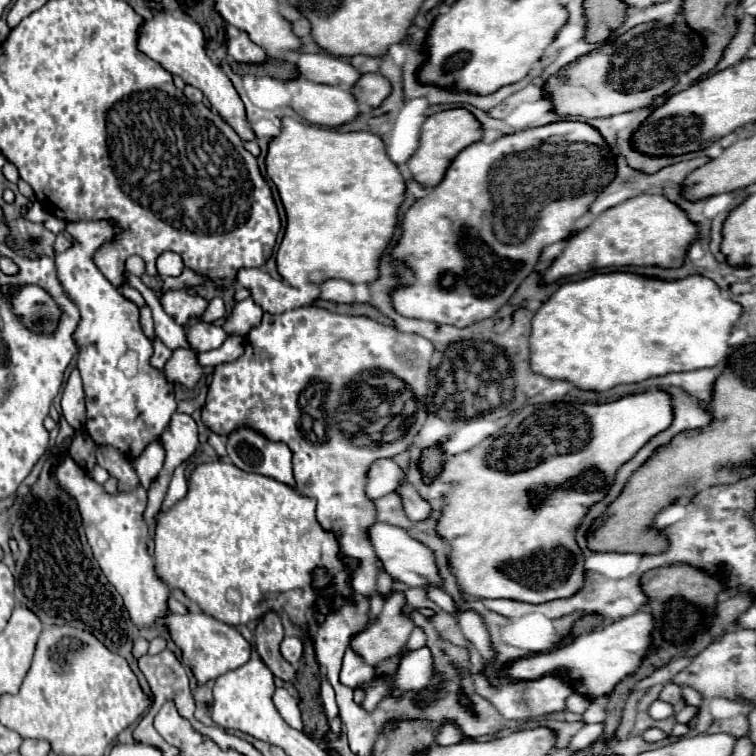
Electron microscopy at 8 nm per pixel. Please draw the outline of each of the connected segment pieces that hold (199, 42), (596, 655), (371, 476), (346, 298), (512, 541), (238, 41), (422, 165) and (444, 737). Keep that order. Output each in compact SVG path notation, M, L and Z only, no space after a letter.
M166 9L154 11L152 19L144 19L142 27L138 27L138 43L136 43L136 47L144 55L148 55L156 63L160 63L168 73L182 77L182 81L186 85L192 85L192 87L200 89L210 99L212 107L218 109L218 113L224 117L224 121L244 141L254 141L256 139L254 131L248 127L242 99L238 97L236 89L232 87L230 79L222 73L222 69L208 59L206 47L204 47L204 35L202 35L200 27L186 13L182 13L182 11L166 11Z
M638 611L606 627L584 633L572 639L568 645L558 647L554 651L516 659L506 667L506 675L512 681L532 681L532 679L540 679L542 675L554 673L556 669L566 669L574 693L592 701L602 695L608 695L616 683L620 683L624 677L632 675L640 667L644 655L652 647L652 629L654 629L652 615L648 611Z
M378 459L368 469L366 495L370 499L384 497L392 493L402 481L404 481L404 473L392 459Z
M328 279L324 283L318 285L320 289L320 297L328 299L328 301L336 301L336 303L352 303L352 285L348 281L340 281L340 279Z
M662 391L628 395L602 405L528 405L512 417L500 437L488 437L464 453L446 457L440 479L450 485L450 491L436 535L448 545L446 557L460 593L470 599L512 599L534 605L574 595L584 583L584 557L574 541L576 527L588 507L606 495L618 467L670 423L672 405Z
M240 31L238 37L232 37L228 41L228 53L240 63L262 63L266 59L266 51L254 41L250 41L244 31Z
M448 109L448 111L440 111L436 115L430 115L422 125L420 147L408 161L412 179L416 183L420 183L422 187L436 187L442 181L446 167L452 163L452 159L468 145L480 141L480 137L482 137L480 123L466 109Z
M444 721L438 727L438 733L436 733L434 741L438 745L456 745L456 743L462 743L464 739L466 739L466 735L460 731L460 727L454 721Z

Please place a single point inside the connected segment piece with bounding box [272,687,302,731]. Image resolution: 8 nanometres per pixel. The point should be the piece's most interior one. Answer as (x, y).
(287, 706)

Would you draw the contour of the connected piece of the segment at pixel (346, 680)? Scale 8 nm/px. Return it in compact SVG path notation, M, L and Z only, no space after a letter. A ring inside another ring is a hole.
M348 647L340 669L340 683L350 689L356 689L358 685L370 681L372 677L374 677L374 667L370 667L356 651L352 651L352 647Z

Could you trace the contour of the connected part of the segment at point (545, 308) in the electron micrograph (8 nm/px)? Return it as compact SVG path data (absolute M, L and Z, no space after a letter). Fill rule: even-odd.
M598 273L582 281L564 283L534 315L530 367L548 379L568 381L582 391L598 393L668 373L716 367L728 353L728 337L740 313L742 307L724 297L718 285L702 275L668 283L634 273Z

